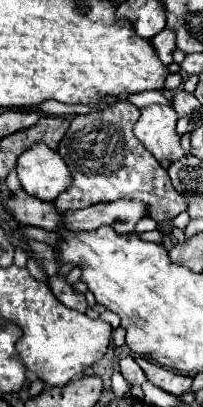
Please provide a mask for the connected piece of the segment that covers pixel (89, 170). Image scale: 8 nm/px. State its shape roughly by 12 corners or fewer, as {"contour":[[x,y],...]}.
{"contour":[[122,99],[72,119],[60,213],[122,197],[156,223],[186,211]]}

